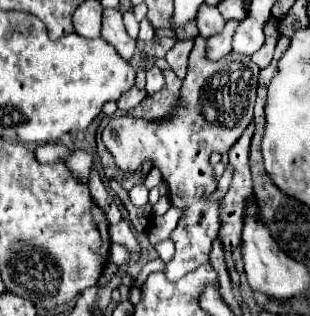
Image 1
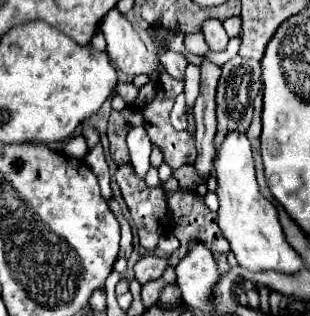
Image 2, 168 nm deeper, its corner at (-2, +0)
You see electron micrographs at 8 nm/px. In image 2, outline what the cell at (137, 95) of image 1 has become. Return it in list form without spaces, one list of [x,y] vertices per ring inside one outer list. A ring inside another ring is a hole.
[[[118,83],[116,93],[122,95],[128,105],[132,105],[136,101],[136,97],[138,97],[138,87],[134,83]]]

